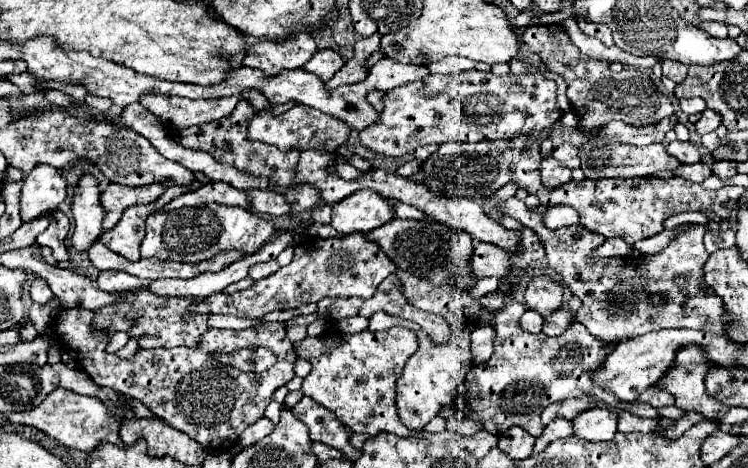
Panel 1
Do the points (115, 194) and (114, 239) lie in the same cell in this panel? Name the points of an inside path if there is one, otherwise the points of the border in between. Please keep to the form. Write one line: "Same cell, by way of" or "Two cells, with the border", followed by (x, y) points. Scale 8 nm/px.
Two cells, with the border (104, 231), (112, 230), (117, 225), (117, 222), (121, 221), (128, 207), (155, 202), (163, 194), (164, 188)

